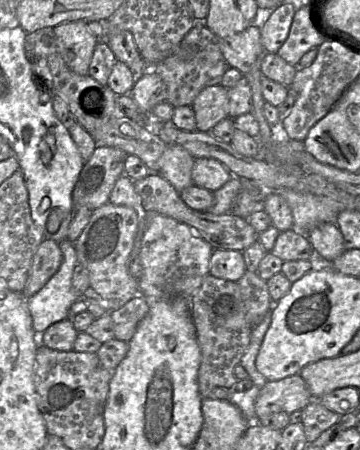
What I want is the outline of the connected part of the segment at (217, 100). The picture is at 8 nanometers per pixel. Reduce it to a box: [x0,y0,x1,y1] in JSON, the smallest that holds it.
[191,85,229,130]

